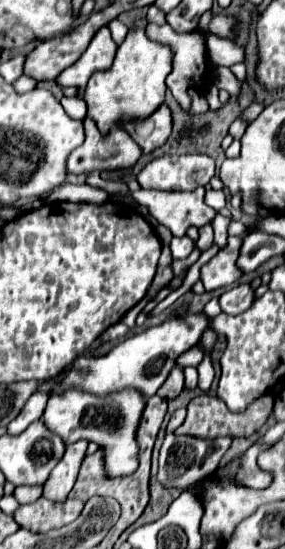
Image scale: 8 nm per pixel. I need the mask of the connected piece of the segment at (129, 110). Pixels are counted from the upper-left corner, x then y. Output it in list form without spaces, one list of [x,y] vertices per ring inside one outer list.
[[[136,21],[126,39],[118,45],[114,63],[106,71],[96,71],[86,87],[88,117],[96,121],[102,133],[116,127],[122,119],[144,119],[150,111],[156,111],[164,103],[166,77],[172,71],[170,47],[148,39],[148,21]]]

